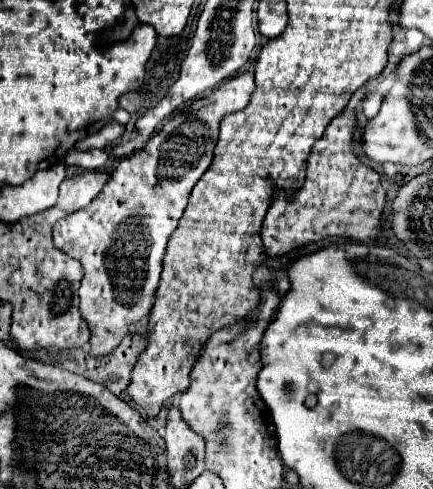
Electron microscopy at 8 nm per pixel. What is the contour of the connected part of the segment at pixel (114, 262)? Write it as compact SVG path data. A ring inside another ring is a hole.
M243 72L232 79L226 79L218 89L204 95L202 97L204 101L194 103L194 105L204 105L204 111L198 113L198 109L192 109L192 111L188 109L170 117L170 121L166 121L150 137L144 149L120 161L120 165L110 175L108 183L104 185L104 189L88 207L60 219L54 225L54 245L62 249L68 257L78 259L84 267L84 279L80 285L80 313L90 329L92 357L104 357L112 353L128 335L130 327L142 317L150 315L150 309L154 305L154 293L160 281L162 257L164 257L168 237L176 229L178 219L182 217L186 209L192 187L212 163L220 121L228 113L242 111L250 103L254 89L256 89L256 83L253 73Z

